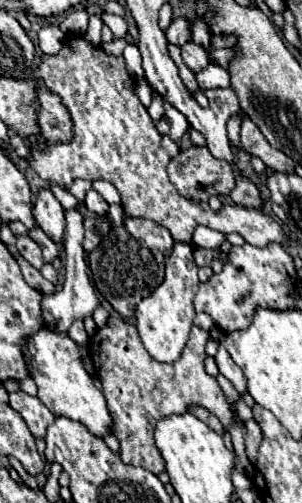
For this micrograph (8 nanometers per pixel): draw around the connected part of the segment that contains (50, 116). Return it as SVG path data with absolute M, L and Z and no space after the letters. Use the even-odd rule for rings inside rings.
M39 80L37 94L39 94L39 102L41 102L39 128L41 128L43 138L47 142L57 142L57 140L67 142L71 138L71 118L67 114L67 108L61 104L59 96L45 90L41 80Z

